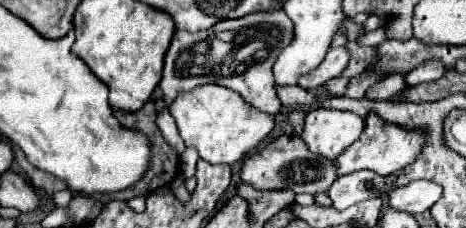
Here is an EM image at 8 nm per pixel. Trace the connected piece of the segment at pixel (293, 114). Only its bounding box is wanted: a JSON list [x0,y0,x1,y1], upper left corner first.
[287,110,305,136]

